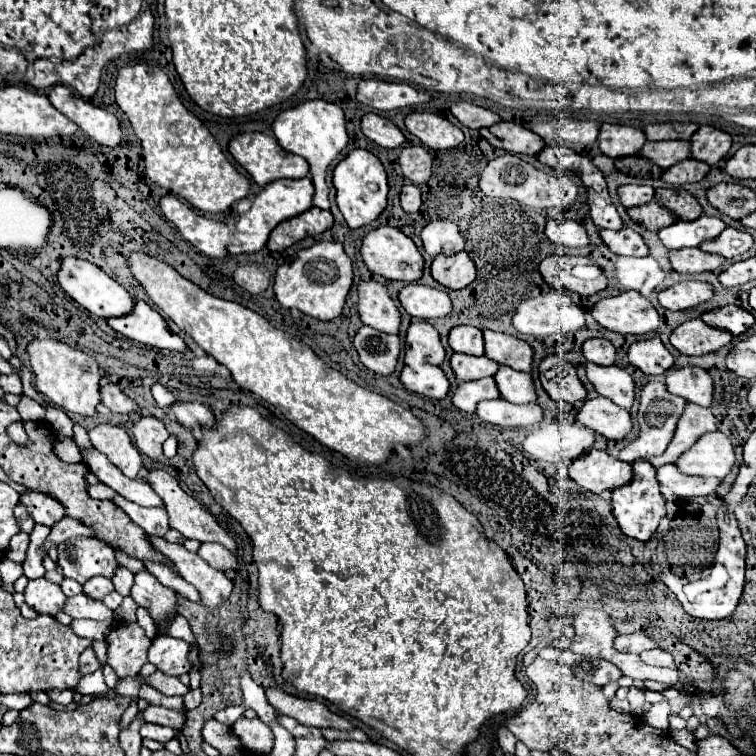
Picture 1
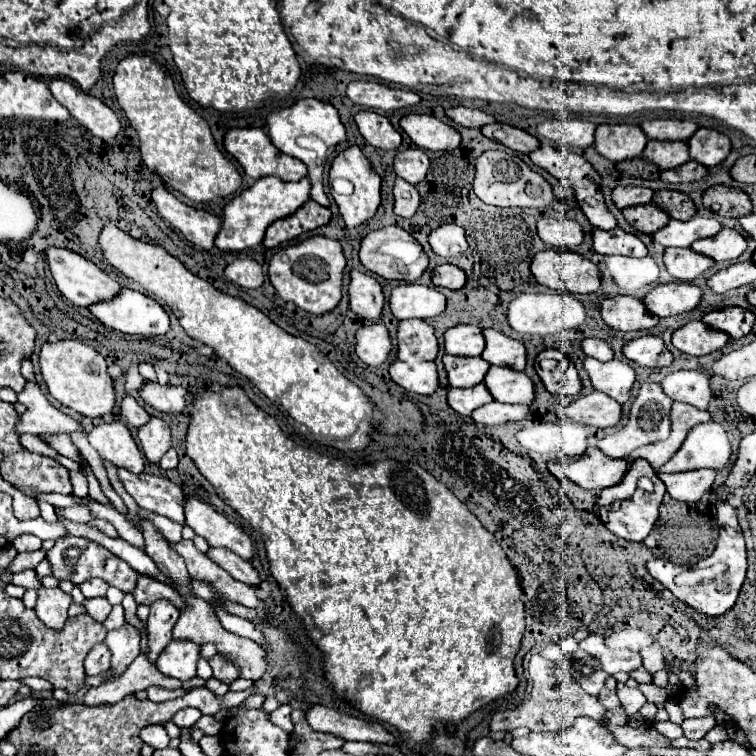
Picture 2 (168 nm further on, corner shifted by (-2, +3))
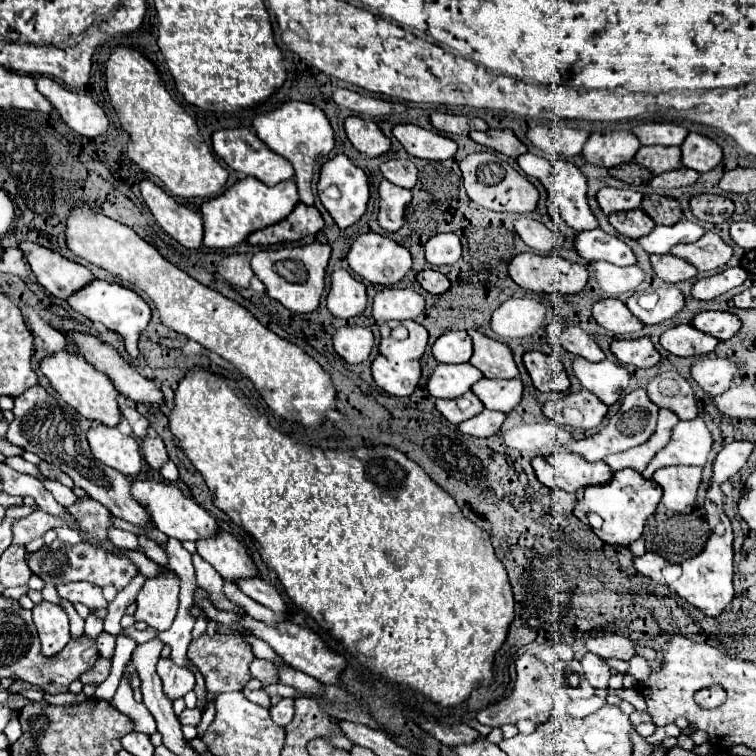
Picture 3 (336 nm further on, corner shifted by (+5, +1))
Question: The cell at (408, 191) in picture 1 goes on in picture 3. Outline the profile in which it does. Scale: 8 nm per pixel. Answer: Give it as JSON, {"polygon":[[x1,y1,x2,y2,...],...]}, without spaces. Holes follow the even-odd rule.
{"polygon":[[383,180,379,186,379,226,387,232,397,232,405,224,405,210,409,202,411,190,399,188,389,180]]}

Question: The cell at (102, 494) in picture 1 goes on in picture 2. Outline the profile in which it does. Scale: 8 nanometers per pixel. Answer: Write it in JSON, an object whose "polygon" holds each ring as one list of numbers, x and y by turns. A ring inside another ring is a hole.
{"polygon":[[70,472,72,476,72,486,74,486,74,494,80,496,80,498,86,498,88,496,88,482,84,478,82,472]]}

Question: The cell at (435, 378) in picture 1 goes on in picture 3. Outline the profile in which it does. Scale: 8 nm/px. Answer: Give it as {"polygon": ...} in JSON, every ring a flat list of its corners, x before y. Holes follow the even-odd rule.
{"polygon":[[377,356,371,364,373,380,391,396,409,396,421,378,421,364,417,360,391,362,385,356]]}

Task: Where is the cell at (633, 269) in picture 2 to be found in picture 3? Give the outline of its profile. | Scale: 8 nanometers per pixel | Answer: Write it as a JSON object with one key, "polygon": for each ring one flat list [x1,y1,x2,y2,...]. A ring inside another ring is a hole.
{"polygon":[[595,262,593,268,595,268,595,278,599,282,599,288,609,296,619,296,623,292,631,292,645,278,643,270,637,264,621,268,621,266,613,266,609,262]]}

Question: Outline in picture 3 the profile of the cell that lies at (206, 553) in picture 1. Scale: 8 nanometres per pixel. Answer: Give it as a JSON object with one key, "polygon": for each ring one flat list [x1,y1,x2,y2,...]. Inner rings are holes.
{"polygon":[[257,576,253,580,243,580,243,582,239,582,239,588,243,594,247,594,255,602,271,608,275,614,279,614,279,616,287,614,287,604,283,602,281,594,273,586,269,586,263,578]]}

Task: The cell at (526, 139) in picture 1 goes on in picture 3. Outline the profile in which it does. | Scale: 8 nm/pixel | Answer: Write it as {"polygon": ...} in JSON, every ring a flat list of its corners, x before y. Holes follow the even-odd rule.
{"polygon":[[485,130,485,132,469,132,469,138,481,146,493,148,505,156,517,158,527,152,527,146,521,144,511,130]]}

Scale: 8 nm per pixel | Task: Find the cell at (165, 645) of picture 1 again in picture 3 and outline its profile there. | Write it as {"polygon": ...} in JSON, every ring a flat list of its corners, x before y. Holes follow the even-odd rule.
{"polygon":[[161,658,157,664,157,674,161,676,165,696,173,702,177,698,183,698,187,692,195,688,195,676,187,668,181,668,171,662,171,658]]}

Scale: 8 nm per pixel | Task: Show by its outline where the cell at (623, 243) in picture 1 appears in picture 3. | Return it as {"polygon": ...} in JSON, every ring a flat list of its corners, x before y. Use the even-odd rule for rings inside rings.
{"polygon":[[599,228,587,230,587,232,577,232,575,250,587,262,603,260,603,262,609,262,615,266,635,264,635,254,631,252,631,248,623,240,609,236]]}

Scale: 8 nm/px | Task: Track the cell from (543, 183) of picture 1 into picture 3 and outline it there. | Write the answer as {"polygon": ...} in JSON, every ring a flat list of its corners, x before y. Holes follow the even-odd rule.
{"polygon":[[491,152,469,154,467,158,461,160,459,170,463,174,463,184,465,184,467,196,483,208,489,208,495,212,525,214,525,212,533,212,537,206,537,200,539,200,537,188,525,176,521,176,517,170,513,170,505,160,501,160,501,156,497,156,497,154,491,154]]}

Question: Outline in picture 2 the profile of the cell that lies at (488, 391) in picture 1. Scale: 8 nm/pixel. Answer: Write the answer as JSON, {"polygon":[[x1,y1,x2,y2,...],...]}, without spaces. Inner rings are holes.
{"polygon":[[484,384,476,388,450,388,448,390,448,404,462,416,470,416,476,408,492,402,492,394]]}

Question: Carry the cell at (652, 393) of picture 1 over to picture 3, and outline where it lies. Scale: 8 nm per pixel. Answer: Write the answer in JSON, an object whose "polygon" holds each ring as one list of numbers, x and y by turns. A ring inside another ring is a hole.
{"polygon":[[637,388,633,392,629,392,625,398,623,398,623,404,621,408,615,412,615,416,609,420,609,424,605,428,601,428,597,434,585,438,585,440,579,440,577,444,569,444,567,450,575,452,575,454,581,454,585,460,589,462,597,462,597,460,603,460,605,456,613,454,613,452,625,452,633,446,639,446,643,442,649,440,649,436,655,432,655,424,657,424,657,406,653,402,649,402,647,398,647,392,643,388]]}

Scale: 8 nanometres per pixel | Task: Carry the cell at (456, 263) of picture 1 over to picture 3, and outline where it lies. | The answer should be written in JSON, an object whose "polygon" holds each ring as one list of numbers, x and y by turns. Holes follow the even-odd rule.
{"polygon":[[423,270,423,272,419,272,415,276,415,280,429,294,443,294,443,292,447,292,451,288,451,282,447,280,447,276,441,274,441,272,435,272,435,270]]}

